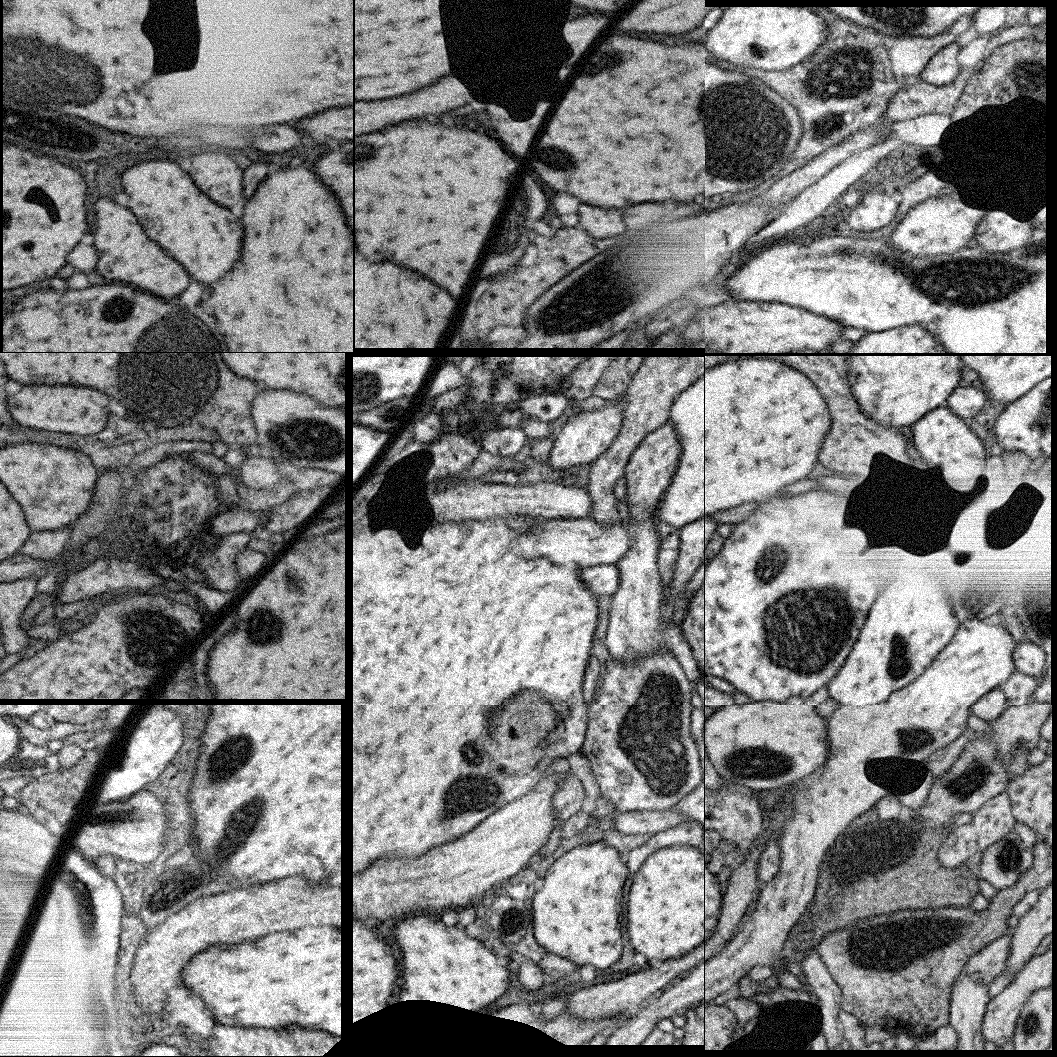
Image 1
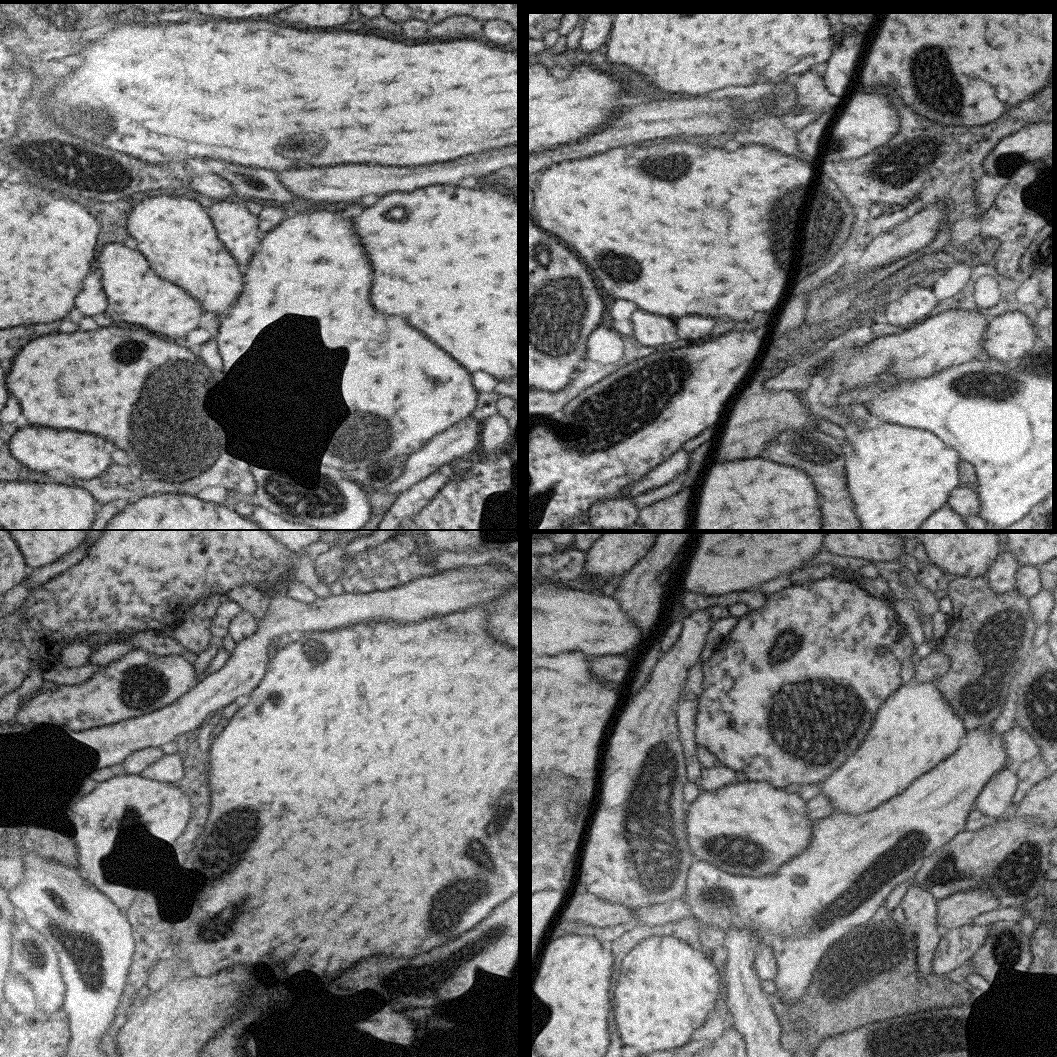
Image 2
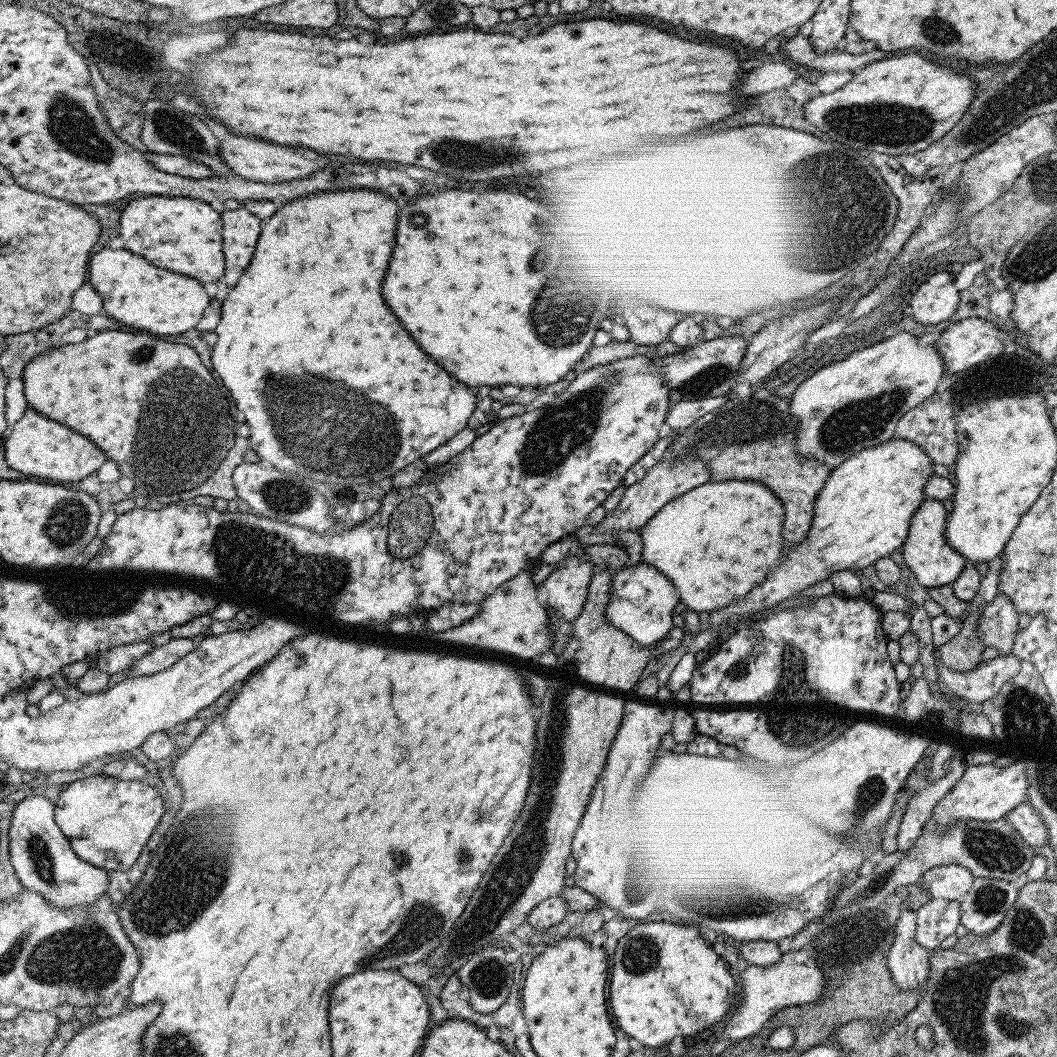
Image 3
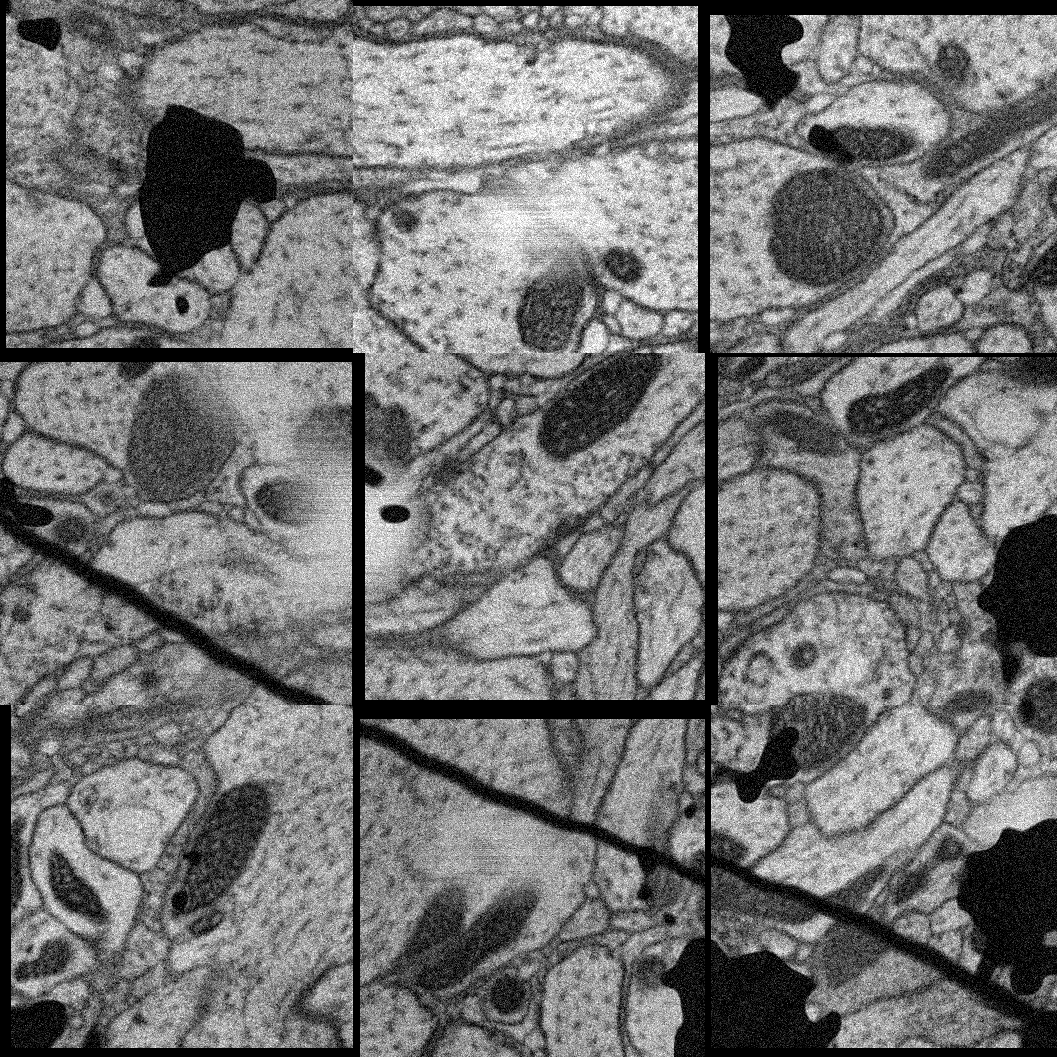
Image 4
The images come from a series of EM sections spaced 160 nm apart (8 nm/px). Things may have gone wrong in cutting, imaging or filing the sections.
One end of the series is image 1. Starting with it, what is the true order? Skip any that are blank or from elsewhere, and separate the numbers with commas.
1, 2, 4, 3

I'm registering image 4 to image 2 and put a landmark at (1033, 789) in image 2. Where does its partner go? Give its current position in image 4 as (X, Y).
(1033, 785)

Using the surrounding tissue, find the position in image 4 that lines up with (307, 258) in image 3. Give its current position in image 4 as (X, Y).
(311, 251)

